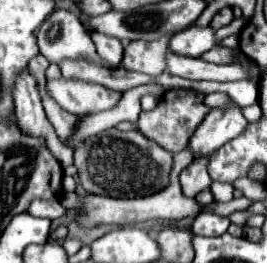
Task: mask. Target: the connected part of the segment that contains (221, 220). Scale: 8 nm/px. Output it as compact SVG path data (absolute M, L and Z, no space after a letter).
M200 213L200 215L194 219L192 233L194 233L194 235L204 235L204 237L222 235L222 233L226 233L228 225L230 225L230 219L228 219L228 217L210 215L210 213Z

